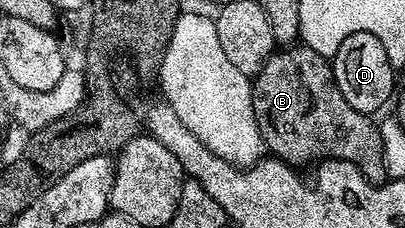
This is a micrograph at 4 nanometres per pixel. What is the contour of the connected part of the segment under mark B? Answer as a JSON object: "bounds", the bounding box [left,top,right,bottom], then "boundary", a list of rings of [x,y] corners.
{"bounds":[252,43,387,185],"boundary":[[[295,43],[271,53],[270,58],[263,63],[261,73],[253,78],[252,103],[262,142],[277,160],[295,167],[303,167],[309,161],[318,163],[323,159],[347,161],[357,167],[373,185],[380,185],[387,180],[382,140],[375,118],[369,113],[356,111],[356,107],[352,107],[352,103],[340,95],[340,87],[334,82],[331,62],[316,55],[316,51],[306,45]]]}

